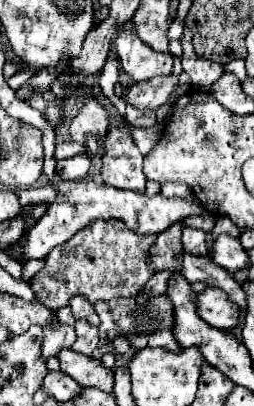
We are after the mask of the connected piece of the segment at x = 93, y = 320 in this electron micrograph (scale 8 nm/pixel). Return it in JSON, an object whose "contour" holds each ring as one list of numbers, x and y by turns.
{"contour":[[82,295,72,297,72,299,70,299,70,307,72,307,74,319,84,319,84,321,88,321,90,325,98,325,98,323,100,323,100,317,98,317,96,311,94,311,94,305,92,305,88,299,84,299]]}

